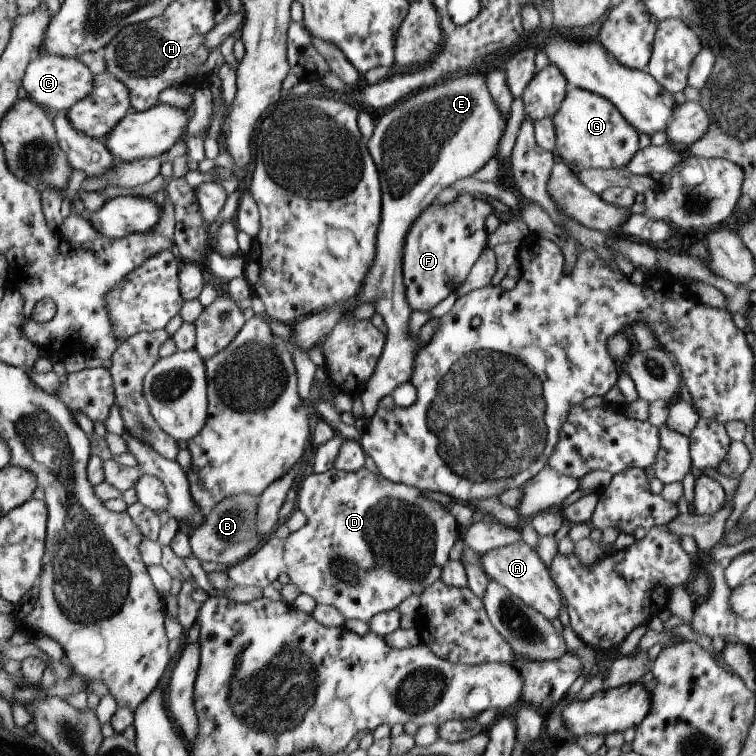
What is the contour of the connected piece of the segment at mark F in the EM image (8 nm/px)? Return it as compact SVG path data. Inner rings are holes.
M462 193L448 204L430 204L422 214L414 220L406 234L404 252L402 252L402 276L405 286L406 300L412 311L429 311L444 298L456 292L458 282L466 280L471 268L476 264L482 251L487 247L489 233L484 227L486 218L497 213L495 203L484 194Z

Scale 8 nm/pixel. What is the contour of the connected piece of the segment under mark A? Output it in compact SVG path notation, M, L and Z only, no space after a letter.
M528 539L516 542L516 544L510 544L510 546L490 550L490 552L481 555L479 565L490 579L505 586L512 594L521 598L530 608L540 612L542 616L546 616L550 621L558 618L558 614L562 610L561 592L558 591L556 583L550 576L548 567L538 556L538 553L528 546Z

